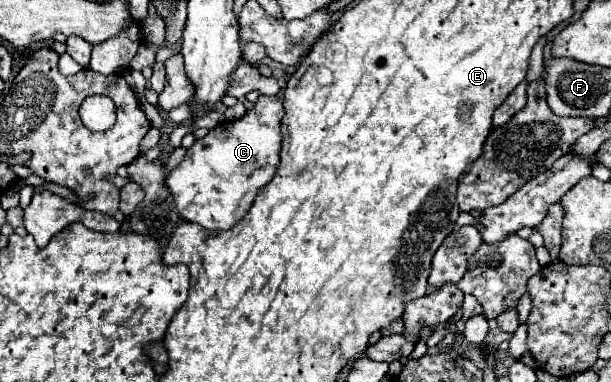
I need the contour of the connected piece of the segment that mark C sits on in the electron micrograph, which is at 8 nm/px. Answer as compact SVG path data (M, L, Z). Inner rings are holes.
M260 95L254 109L242 119L220 123L188 149L184 161L166 177L166 185L182 219L218 231L230 229L246 215L256 191L264 187L276 171L282 111L284 107L278 97Z

